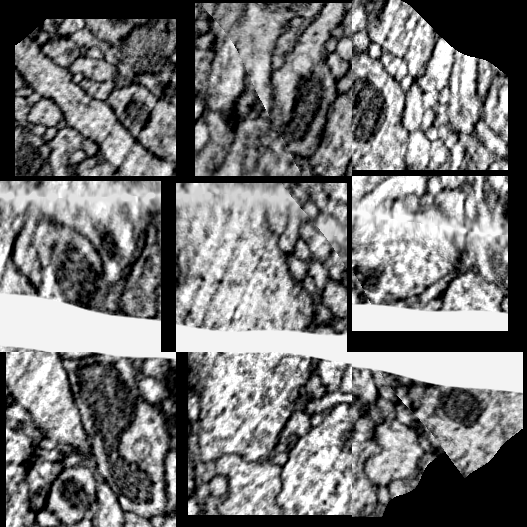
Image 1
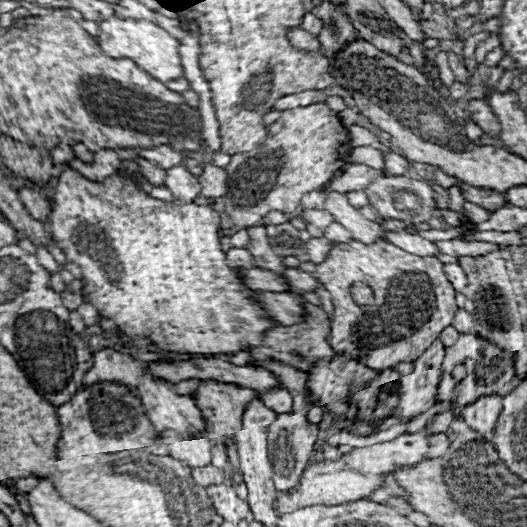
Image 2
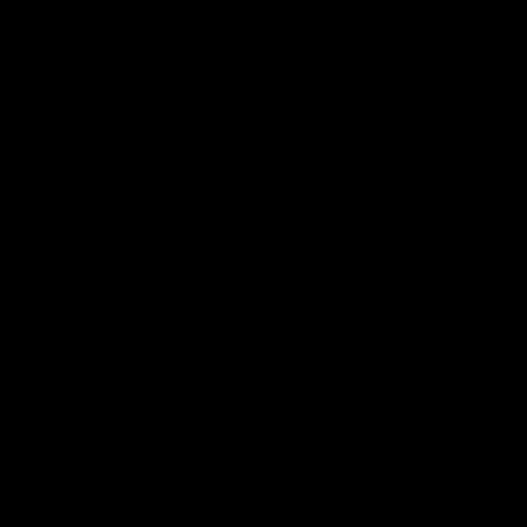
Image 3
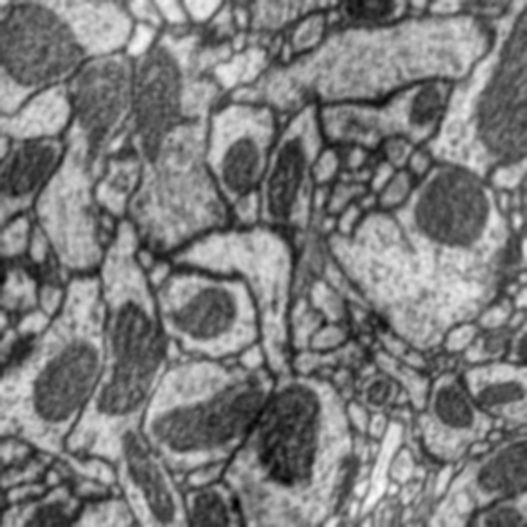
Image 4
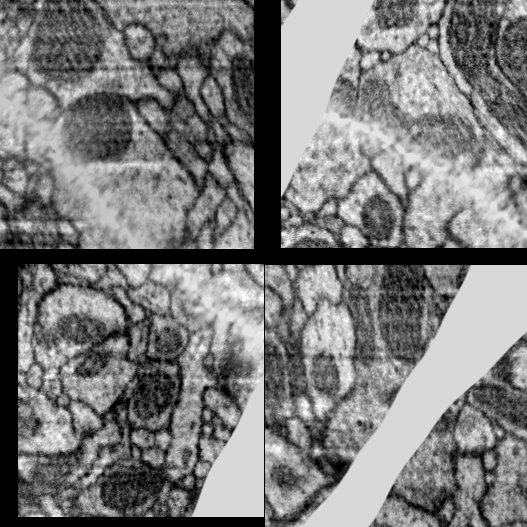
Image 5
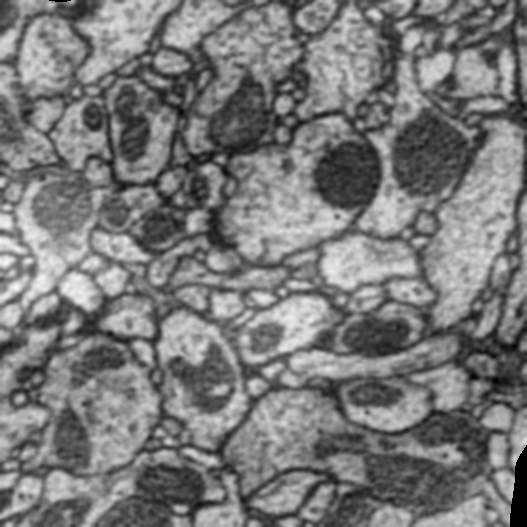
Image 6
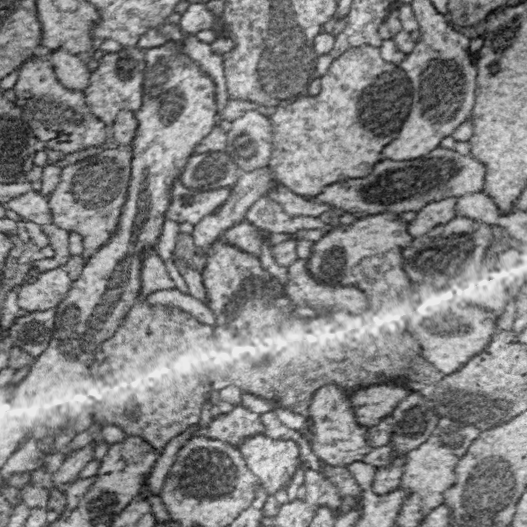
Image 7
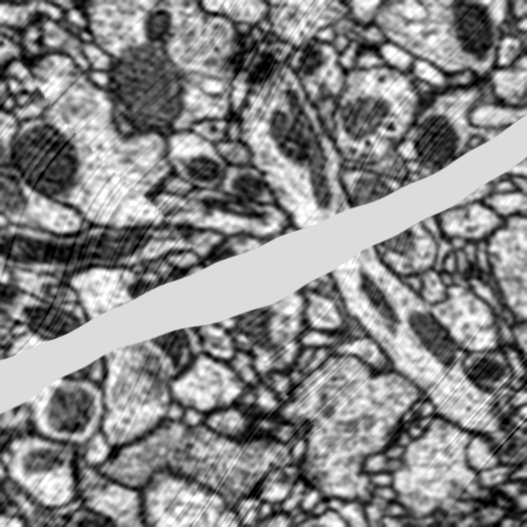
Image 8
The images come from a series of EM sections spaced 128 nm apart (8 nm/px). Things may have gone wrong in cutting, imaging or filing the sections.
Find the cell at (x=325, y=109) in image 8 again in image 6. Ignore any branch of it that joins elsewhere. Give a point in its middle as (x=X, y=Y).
(x=97, y=174)

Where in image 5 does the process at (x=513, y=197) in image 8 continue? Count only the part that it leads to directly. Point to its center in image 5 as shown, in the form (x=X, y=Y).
(x=181, y=458)

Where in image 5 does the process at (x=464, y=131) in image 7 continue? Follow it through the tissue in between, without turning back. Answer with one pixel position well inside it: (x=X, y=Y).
(x=140, y=42)

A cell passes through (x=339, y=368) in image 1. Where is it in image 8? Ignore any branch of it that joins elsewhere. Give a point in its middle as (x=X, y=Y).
(x=194, y=158)

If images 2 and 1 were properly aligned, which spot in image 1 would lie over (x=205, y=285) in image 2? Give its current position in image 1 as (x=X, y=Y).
(x=243, y=255)

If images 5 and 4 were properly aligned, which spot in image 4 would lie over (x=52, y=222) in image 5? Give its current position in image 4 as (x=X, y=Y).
(x=493, y=320)

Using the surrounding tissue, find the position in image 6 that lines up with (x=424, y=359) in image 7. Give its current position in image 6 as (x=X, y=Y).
(x=374, y=429)

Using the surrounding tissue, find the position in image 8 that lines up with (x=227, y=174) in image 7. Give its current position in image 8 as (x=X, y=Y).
(x=233, y=192)

